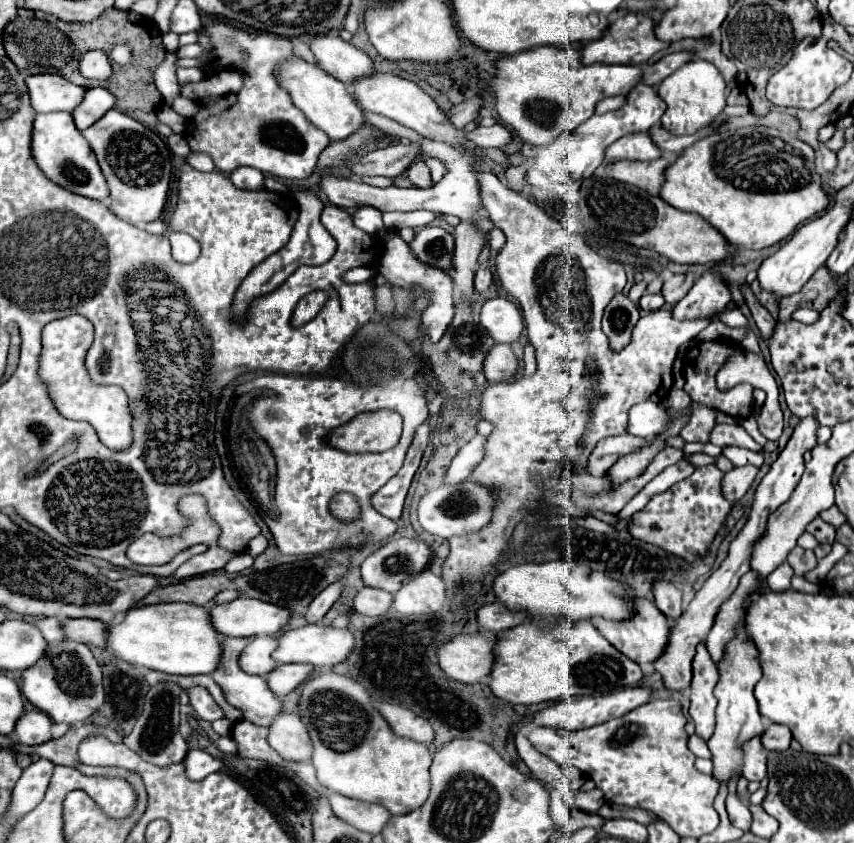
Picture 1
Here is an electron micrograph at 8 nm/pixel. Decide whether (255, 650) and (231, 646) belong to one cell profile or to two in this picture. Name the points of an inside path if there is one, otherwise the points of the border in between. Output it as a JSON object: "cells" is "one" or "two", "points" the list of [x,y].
{"cells":"two","points":[[253,638],[253,640],[251,640],[245,646],[245,649],[239,656],[238,663],[239,666],[244,670],[244,673],[253,676],[265,676]]}

